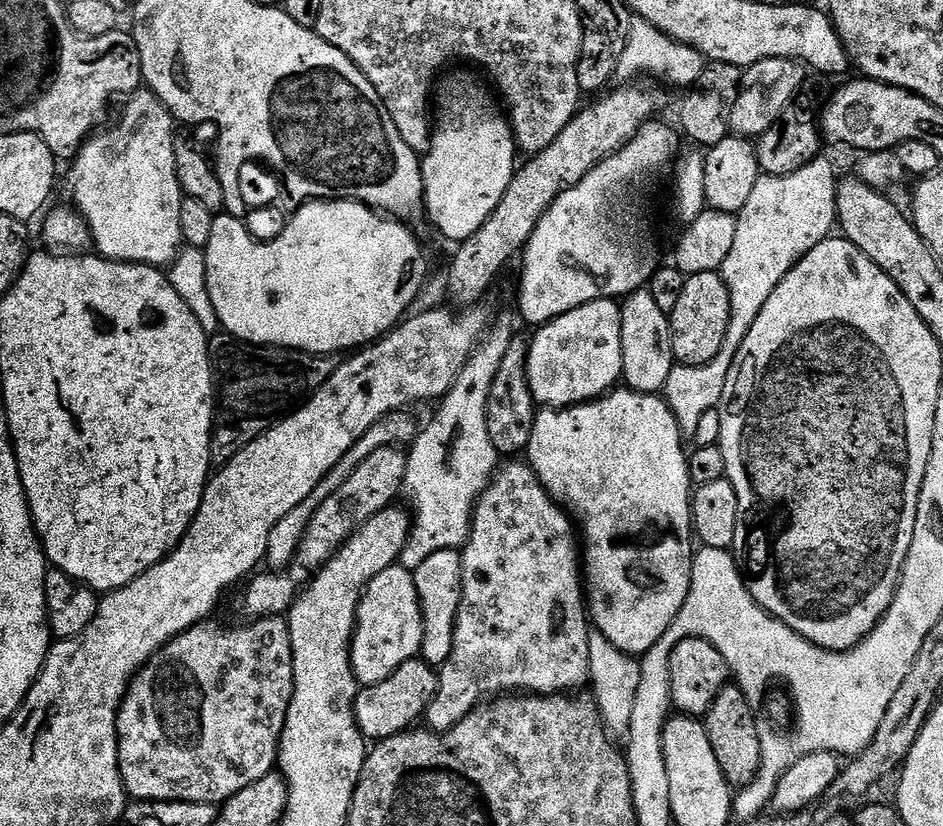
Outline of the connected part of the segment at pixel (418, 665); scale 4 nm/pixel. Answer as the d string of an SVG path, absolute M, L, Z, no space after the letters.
M417 658L402 662L390 678L382 678L382 682L377 684L363 685L356 693L354 718L365 741L379 742L409 731L415 725L412 723L419 716L421 719L427 713L430 702L436 699L439 681L437 669L431 668L423 658Z

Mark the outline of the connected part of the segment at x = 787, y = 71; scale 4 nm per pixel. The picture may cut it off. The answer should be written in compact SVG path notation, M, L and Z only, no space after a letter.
M766 58L762 62L754 62L754 66L743 69L740 78L740 89L738 90L738 102L734 102L734 110L730 110L730 129L735 135L743 136L745 138L759 138L762 134L766 134L766 130L770 130L770 126L774 126L774 122L778 122L778 118L786 110L786 106L791 104L794 97L801 91L800 88L804 84L804 72L805 69L801 67L797 61L787 60L786 58Z

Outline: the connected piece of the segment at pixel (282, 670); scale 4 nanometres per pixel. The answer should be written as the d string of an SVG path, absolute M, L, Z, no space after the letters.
M266 616L244 622L241 628L223 628L220 624L201 622L175 636L164 648L158 650L147 660L132 677L128 692L120 703L116 715L116 733L118 734L118 762L124 790L132 800L177 800L178 802L206 802L223 805L234 794L246 790L258 778L269 775L277 767L280 754L280 739L294 690L294 666L292 665L292 643L290 630L284 616Z

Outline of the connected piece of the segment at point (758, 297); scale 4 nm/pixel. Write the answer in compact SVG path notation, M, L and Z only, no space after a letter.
M821 154L811 160L802 170L785 176L761 175L754 186L746 206L736 216L738 231L734 233L734 246L726 262L720 268L720 275L726 282L730 294L730 326L726 330L726 342L722 350L702 366L676 364L666 378L662 395L670 406L680 427L681 437L693 438L705 413L719 409L722 390L726 390L726 378L734 358L754 326L754 318L766 306L770 294L786 278L788 271L814 246L833 235L836 223L836 168Z

